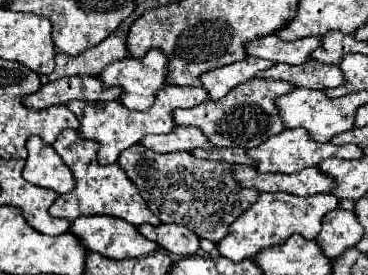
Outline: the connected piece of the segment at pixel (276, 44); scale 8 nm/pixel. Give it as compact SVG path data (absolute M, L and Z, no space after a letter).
M265 35L253 41L245 43L245 51L251 57L269 59L273 63L289 63L289 65L301 65L309 59L311 51L317 49L319 39L317 37L305 37L297 41L283 41L277 35Z

